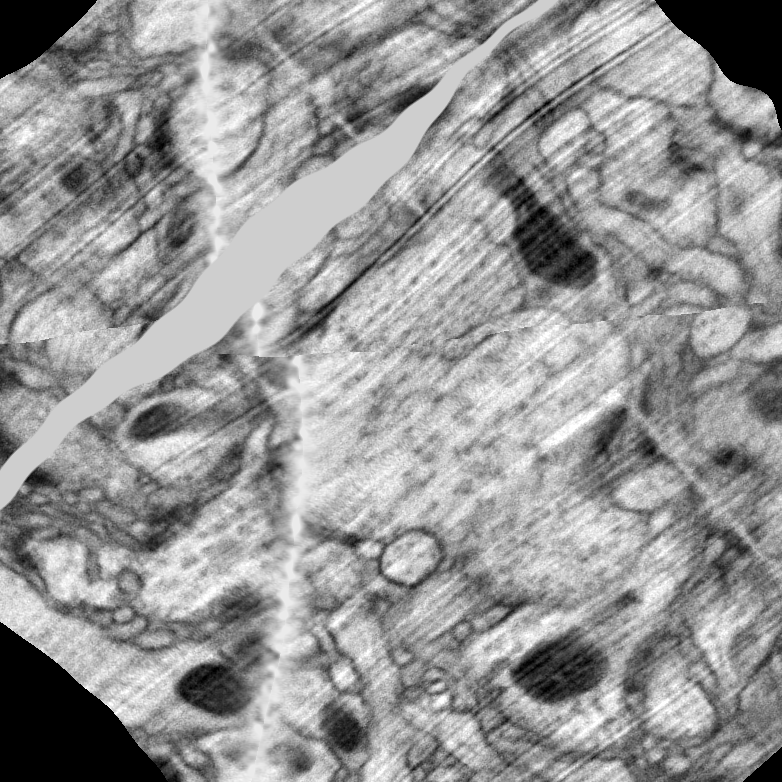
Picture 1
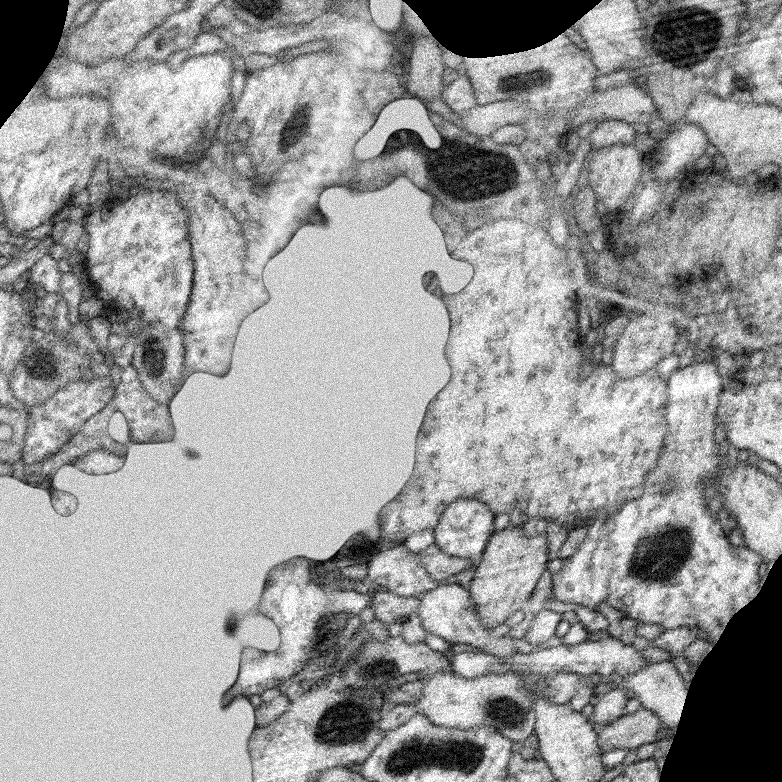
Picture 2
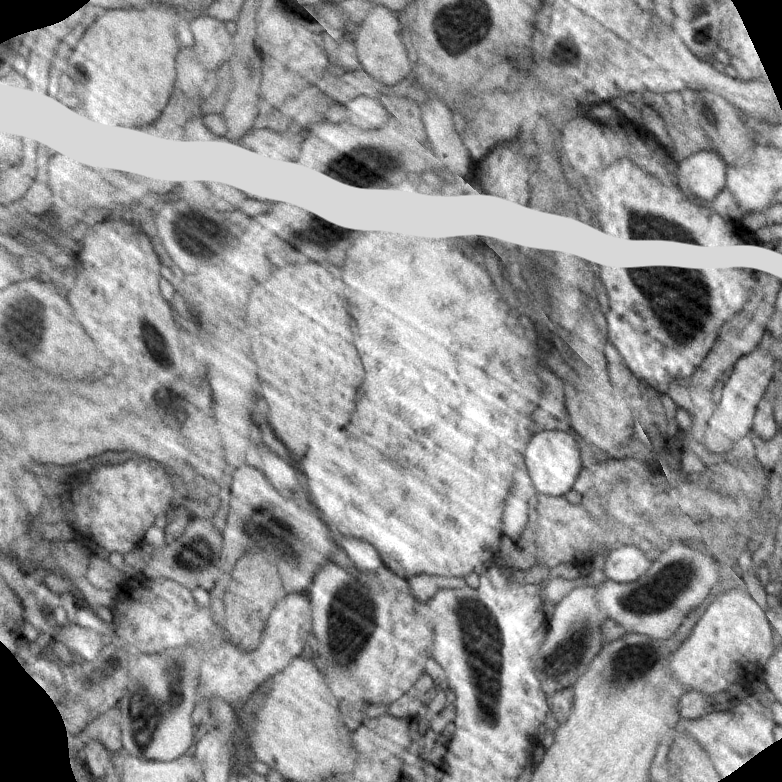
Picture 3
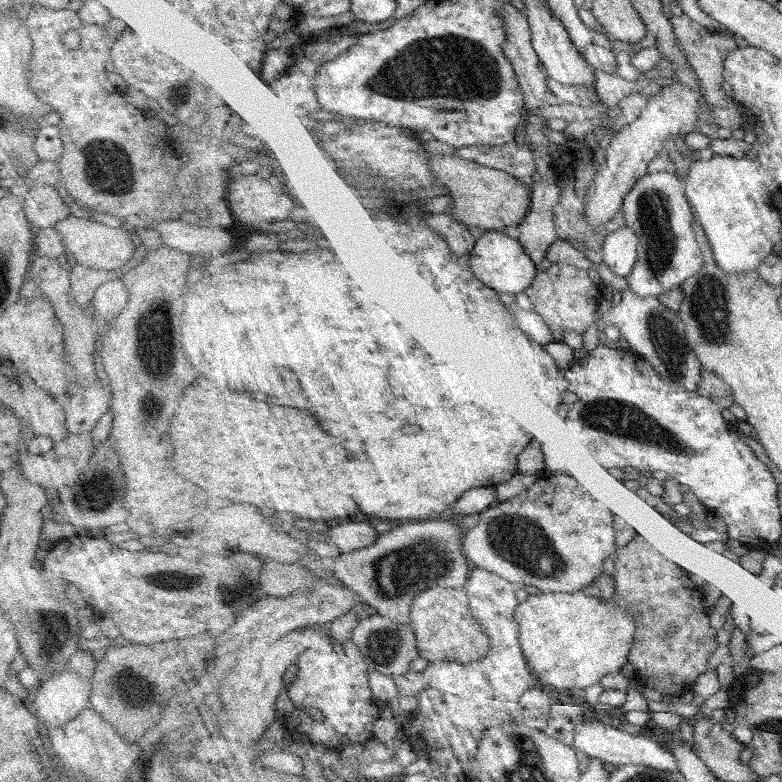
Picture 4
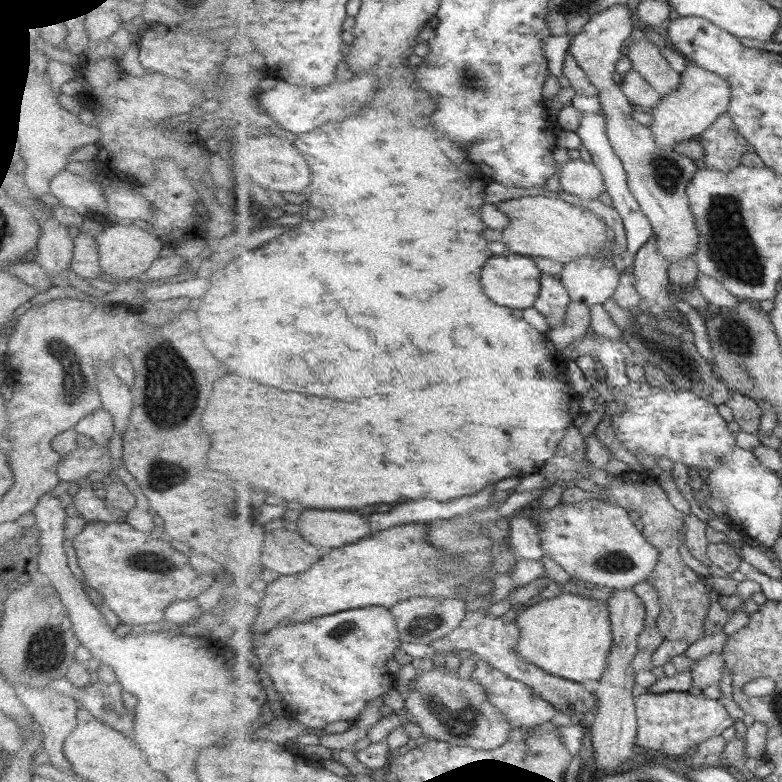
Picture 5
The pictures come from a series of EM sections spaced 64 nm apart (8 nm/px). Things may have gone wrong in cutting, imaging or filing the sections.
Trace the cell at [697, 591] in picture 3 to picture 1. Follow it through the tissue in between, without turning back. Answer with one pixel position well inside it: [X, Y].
[304, 699]

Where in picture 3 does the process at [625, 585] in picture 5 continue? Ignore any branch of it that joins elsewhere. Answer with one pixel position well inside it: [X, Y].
[377, 646]

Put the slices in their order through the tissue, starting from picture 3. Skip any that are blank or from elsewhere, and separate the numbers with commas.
3, 4, 1, 2, 5

